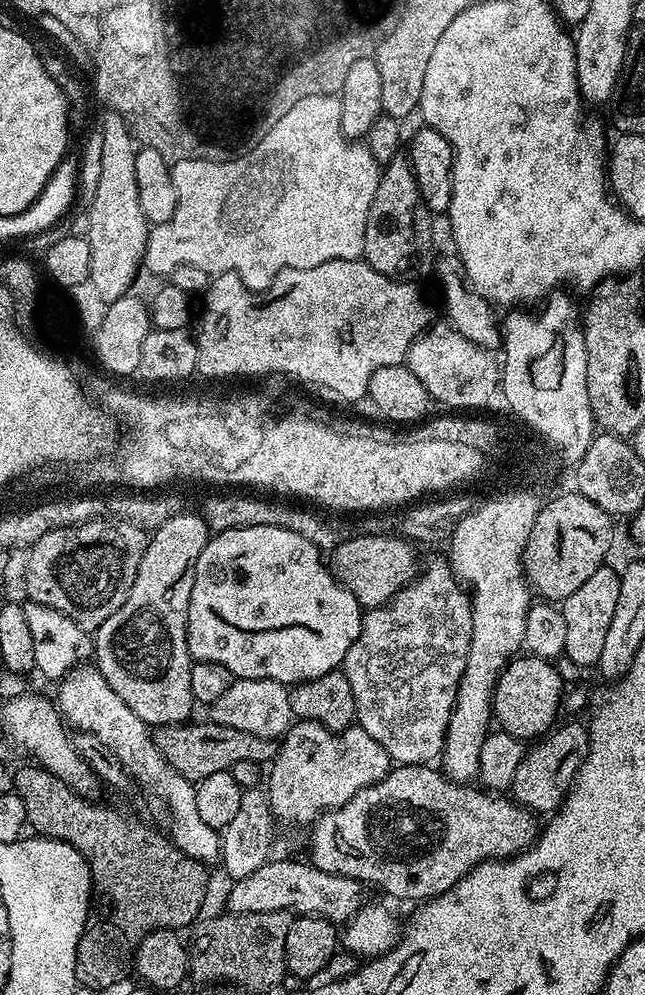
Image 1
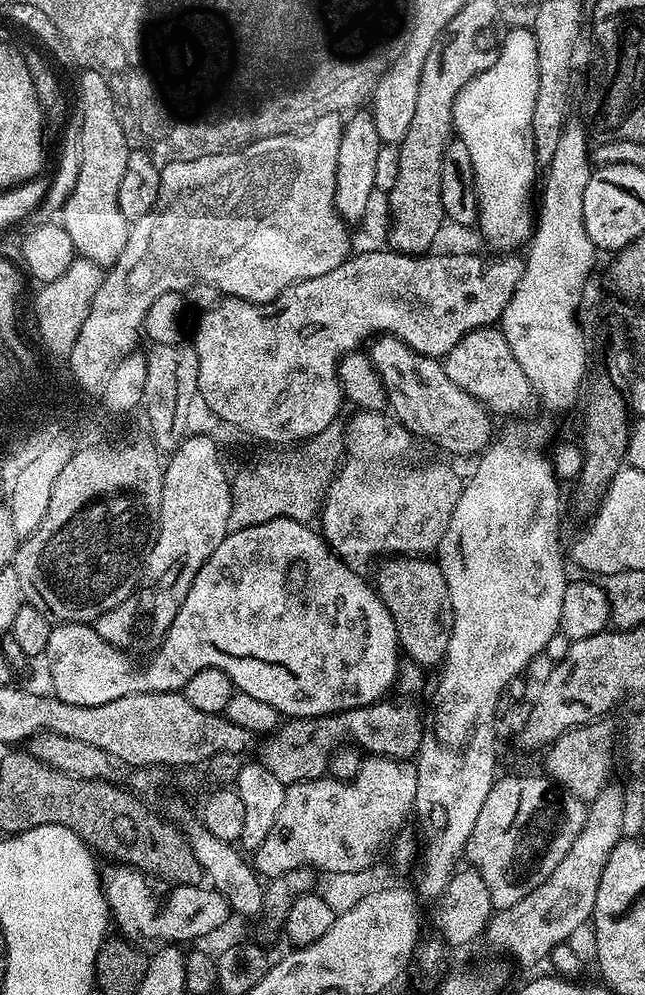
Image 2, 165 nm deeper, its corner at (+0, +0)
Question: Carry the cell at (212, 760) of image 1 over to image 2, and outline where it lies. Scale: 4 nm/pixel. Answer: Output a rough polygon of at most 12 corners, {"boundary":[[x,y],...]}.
{"boundary":[[385,698],[297,716],[265,735],[258,763],[285,786],[319,780],[345,746],[412,760],[426,720]]}

